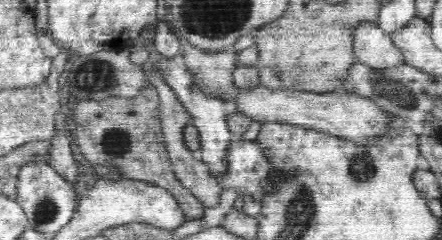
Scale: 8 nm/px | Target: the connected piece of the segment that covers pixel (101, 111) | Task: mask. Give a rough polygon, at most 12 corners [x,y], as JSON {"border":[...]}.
{"border":[[156,87],[77,100],[73,142],[92,164],[166,189],[184,221],[206,207],[176,178]]}

